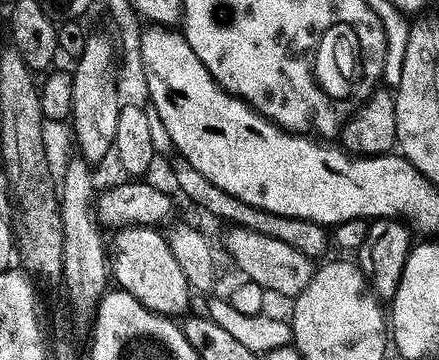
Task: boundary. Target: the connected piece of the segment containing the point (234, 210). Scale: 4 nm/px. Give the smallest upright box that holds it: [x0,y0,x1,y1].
[174,161,328,261]

